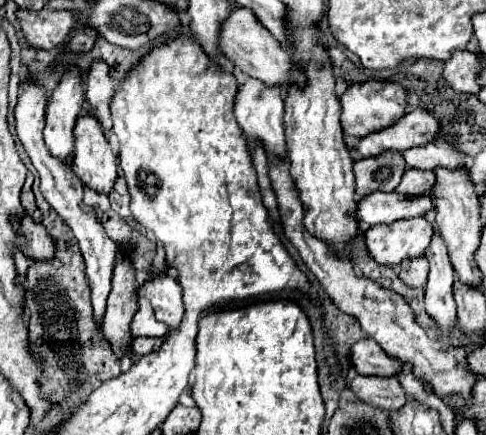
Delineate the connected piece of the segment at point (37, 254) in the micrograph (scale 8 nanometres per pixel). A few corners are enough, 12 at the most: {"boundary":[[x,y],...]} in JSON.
{"boundary":[[32,217],[20,219],[18,231],[28,237],[24,253],[34,261],[50,261],[52,237]]}

